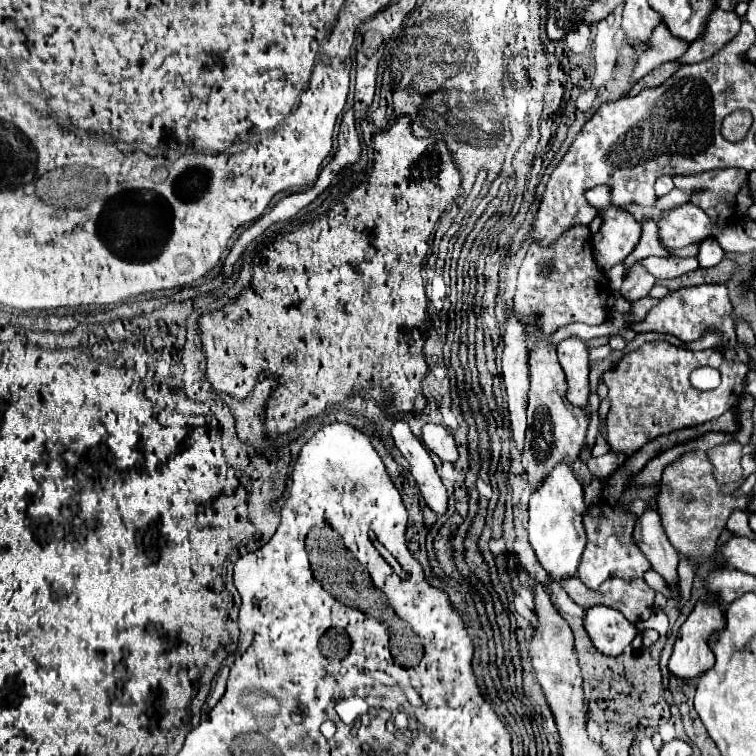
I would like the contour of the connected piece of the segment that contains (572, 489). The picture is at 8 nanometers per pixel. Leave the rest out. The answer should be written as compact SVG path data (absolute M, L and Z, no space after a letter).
M561 463L557 465L543 485L529 499L529 541L535 549L537 561L547 571L551 581L571 579L577 575L581 553L585 549L585 531L583 531L583 489L573 471Z

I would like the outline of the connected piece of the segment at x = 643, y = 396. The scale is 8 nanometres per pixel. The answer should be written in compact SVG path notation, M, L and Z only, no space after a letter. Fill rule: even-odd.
M667 341L645 343L641 349L629 353L613 369L603 373L603 383L607 385L611 401L607 413L607 439L611 449L631 455L659 435L721 417L737 405L743 395L747 373L747 365L727 361L721 351L681 351ZM699 367L717 369L721 373L721 385L711 391L695 389L689 375Z

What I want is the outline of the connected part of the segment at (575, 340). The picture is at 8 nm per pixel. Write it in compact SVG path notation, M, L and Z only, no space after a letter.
M567 337L557 345L557 357L565 371L569 391L567 399L573 405L587 407L587 393L589 393L589 357L587 345L579 337Z

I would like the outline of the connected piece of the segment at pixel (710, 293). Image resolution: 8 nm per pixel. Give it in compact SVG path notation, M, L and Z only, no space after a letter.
M699 285L699 287L685 287L679 291L669 293L663 297L641 323L631 325L637 333L641 331L659 331L659 333L671 333L679 337L681 341L689 343L699 339L705 331L709 329L719 329L723 333L723 343L725 347L733 347L737 337L735 337L735 319L731 317L731 303L729 303L729 293L725 285Z

